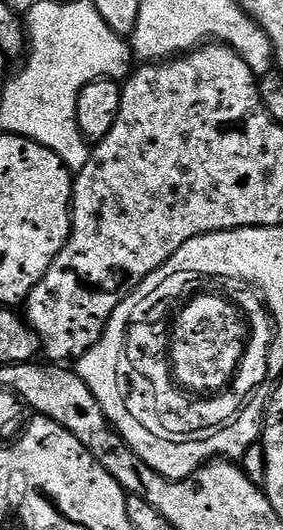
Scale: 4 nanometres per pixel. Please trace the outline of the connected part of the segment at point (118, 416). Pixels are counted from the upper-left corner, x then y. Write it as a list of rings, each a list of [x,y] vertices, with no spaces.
[[[124,297],[123,301],[113,312],[113,316],[107,322],[103,334],[97,340],[95,346],[91,346],[83,353],[82,358],[77,362],[77,373],[79,379],[83,381],[89,388],[89,392],[93,392],[93,396],[97,400],[97,404],[101,404],[101,408],[105,412],[108,422],[114,426],[117,433],[122,436],[125,441],[131,445],[131,450],[137,452],[137,456],[145,464],[149,464],[149,468],[153,468],[161,476],[166,478],[187,478],[193,471],[199,469],[201,460],[243,460],[248,457],[243,450],[227,450],[221,448],[216,440],[203,444],[203,450],[200,442],[187,442],[187,446],[171,446],[171,442],[159,442],[159,438],[150,438],[147,431],[135,426],[135,422],[128,417],[128,411],[124,409],[123,401],[120,401],[119,392],[115,384],[116,362],[119,356],[119,342],[122,342],[120,335],[123,334],[123,314],[127,314],[127,306],[131,306],[128,298]]]

